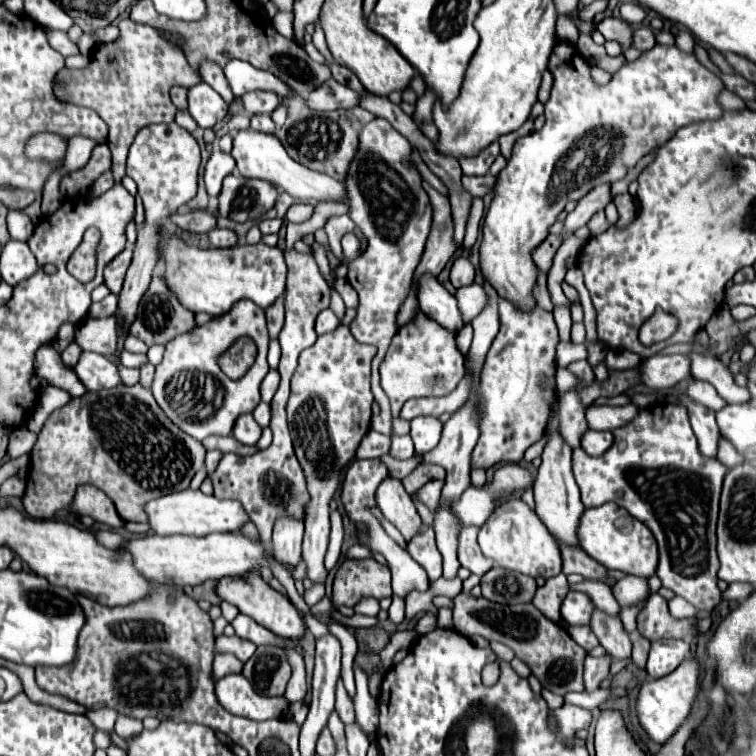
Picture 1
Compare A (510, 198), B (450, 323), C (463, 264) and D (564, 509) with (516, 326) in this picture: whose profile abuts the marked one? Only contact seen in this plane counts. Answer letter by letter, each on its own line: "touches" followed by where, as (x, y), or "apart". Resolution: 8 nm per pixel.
A: touches (515, 303)
B: apart
C: apart
D: touches (548, 401)

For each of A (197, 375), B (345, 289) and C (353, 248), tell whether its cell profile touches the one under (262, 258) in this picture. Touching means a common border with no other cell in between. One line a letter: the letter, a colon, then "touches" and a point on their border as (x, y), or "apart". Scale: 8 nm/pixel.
A: touches (237, 302)
B: apart
C: apart

